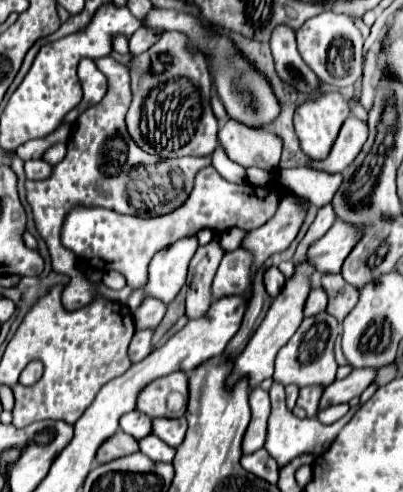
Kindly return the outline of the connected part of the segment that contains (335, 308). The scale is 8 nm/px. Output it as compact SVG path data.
M323 274L321 286L325 286L325 292L329 296L327 312L331 316L335 316L339 322L343 322L343 318L357 304L359 292L355 292L355 288L351 284L347 284L339 274Z

